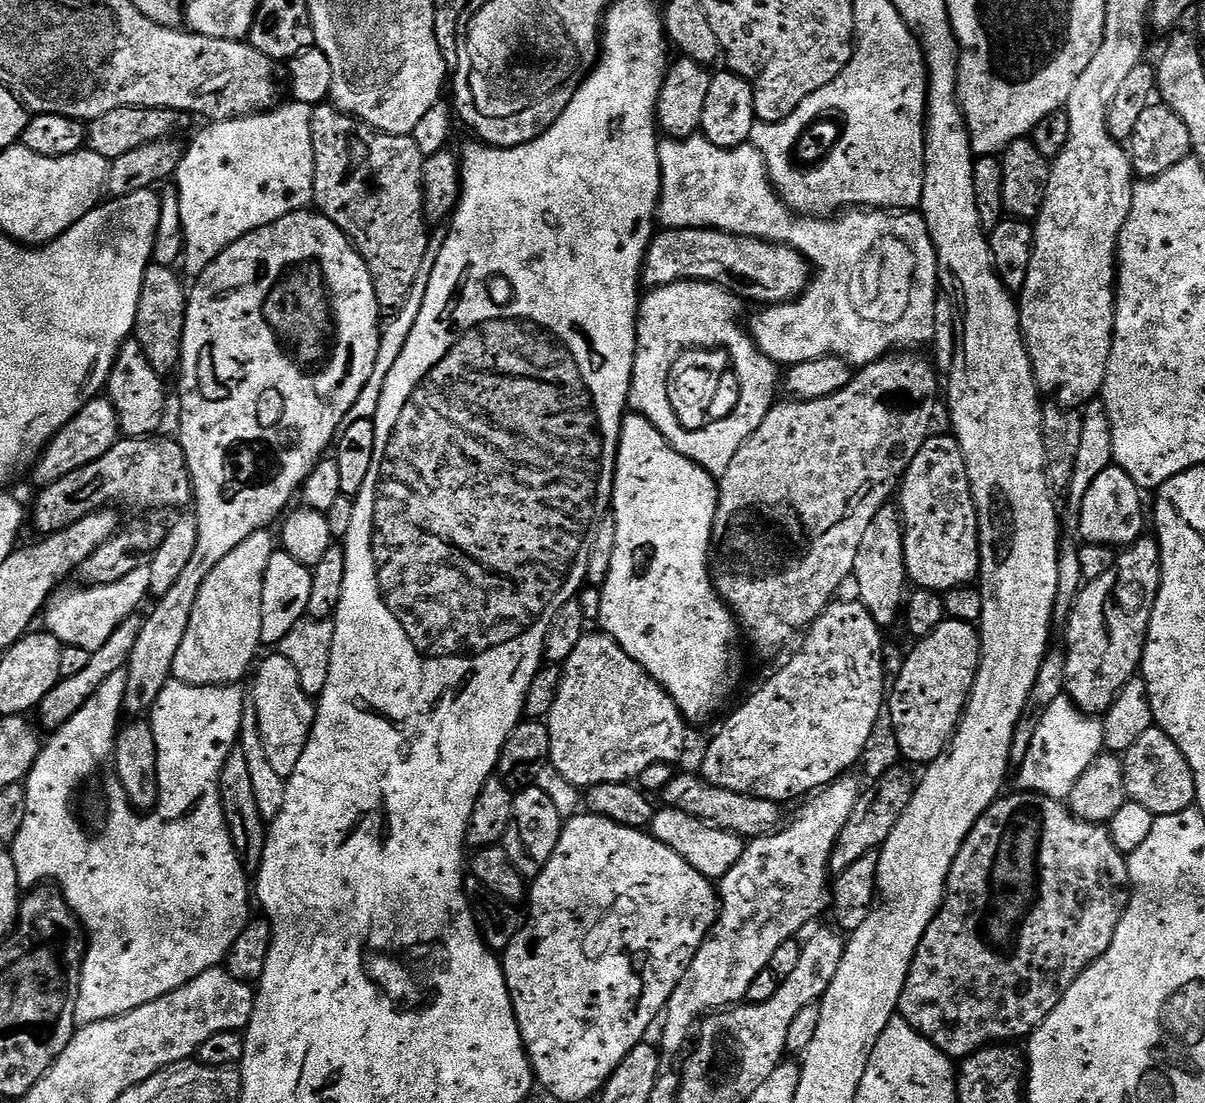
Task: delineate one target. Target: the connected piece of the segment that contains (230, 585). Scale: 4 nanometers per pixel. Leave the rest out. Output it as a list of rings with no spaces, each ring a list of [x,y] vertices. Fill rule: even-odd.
[[[264,532],[250,534],[202,582],[192,607],[186,634],[174,656],[171,679],[190,686],[240,684],[257,663],[256,651],[262,648],[262,586],[266,566],[277,551],[275,539],[264,540]]]

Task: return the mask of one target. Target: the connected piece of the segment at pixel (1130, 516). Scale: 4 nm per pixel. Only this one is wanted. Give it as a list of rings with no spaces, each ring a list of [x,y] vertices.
[[[1115,466],[1102,470],[1102,474],[1094,478],[1090,490],[1086,490],[1086,498],[1082,498],[1079,539],[1089,544],[1109,546],[1134,543],[1144,528],[1144,504],[1140,496],[1141,488],[1133,482],[1130,474],[1126,474],[1126,470]]]

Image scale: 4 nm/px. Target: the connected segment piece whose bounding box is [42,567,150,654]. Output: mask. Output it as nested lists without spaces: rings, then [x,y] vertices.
[[[140,568],[130,572],[118,582],[109,585],[80,586],[77,592],[68,592],[61,600],[53,599],[43,613],[43,627],[54,633],[60,643],[86,650],[91,654],[100,651],[112,635],[128,619],[137,615],[136,607],[148,600],[150,593],[150,570]]]

